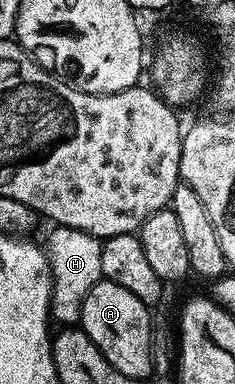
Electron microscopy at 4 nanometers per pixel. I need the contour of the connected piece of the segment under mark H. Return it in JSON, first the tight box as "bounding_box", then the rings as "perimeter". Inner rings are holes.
{"bounding_box":[45,225,103,325],"perimeter":[[[58,225],[50,228],[47,235],[45,250],[47,260],[51,266],[51,314],[50,318],[59,322],[59,325],[78,324],[81,317],[81,305],[99,280],[103,278],[101,273],[101,249],[102,242],[94,235],[85,233],[81,229],[61,227]]]}

